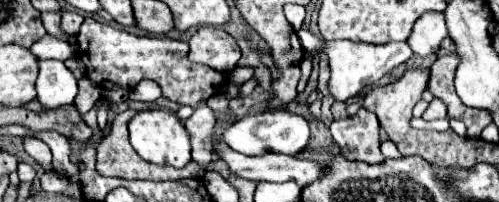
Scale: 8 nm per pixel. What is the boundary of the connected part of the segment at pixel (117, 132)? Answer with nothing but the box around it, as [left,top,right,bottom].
[96,109,204,181]

